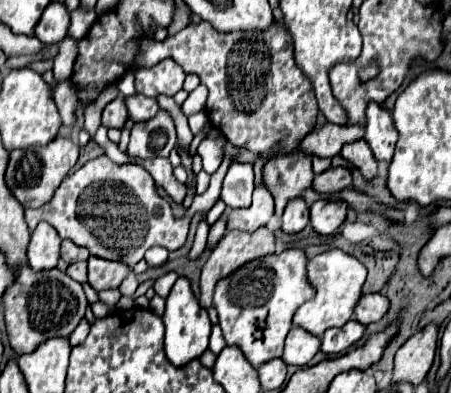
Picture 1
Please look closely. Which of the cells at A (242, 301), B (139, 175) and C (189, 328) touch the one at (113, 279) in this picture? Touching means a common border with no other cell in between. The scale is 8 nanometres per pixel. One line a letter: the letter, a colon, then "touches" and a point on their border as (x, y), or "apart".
A: apart
B: touches (112, 260)
C: apart

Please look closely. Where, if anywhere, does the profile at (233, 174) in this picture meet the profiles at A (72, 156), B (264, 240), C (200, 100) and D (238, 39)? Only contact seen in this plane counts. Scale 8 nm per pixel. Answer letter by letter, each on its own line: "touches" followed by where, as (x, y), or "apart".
A: apart
B: apart
C: apart
D: touches (253, 175)

